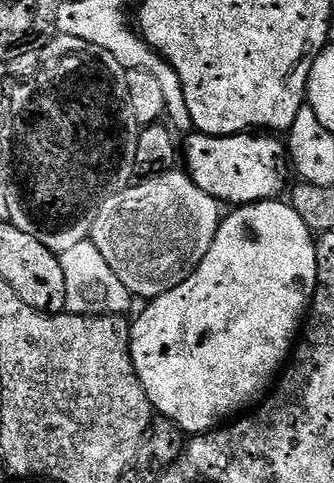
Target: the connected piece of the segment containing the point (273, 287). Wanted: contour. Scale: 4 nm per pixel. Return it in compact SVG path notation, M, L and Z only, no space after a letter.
M289 201L253 202L251 206L240 206L229 212L231 214L227 218L225 215L221 219L204 260L192 272L192 276L188 276L188 280L184 280L184 284L180 284L176 288L164 292L159 298L153 299L147 305L150 307L138 319L133 319L130 327L132 364L151 407L161 417L173 422L179 430L190 436L208 434L211 430L221 427L227 420L249 411L271 389L272 383L279 377L280 371L287 365L288 359L291 357L292 343L299 337L300 331L303 329L310 303L314 300L314 289L318 286L315 235L308 228L308 224L304 224L304 220L300 220L300 216Z

